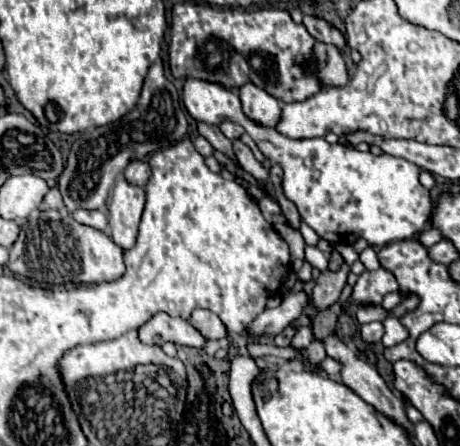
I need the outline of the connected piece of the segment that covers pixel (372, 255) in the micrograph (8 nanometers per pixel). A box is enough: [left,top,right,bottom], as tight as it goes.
[360,247,380,269]

